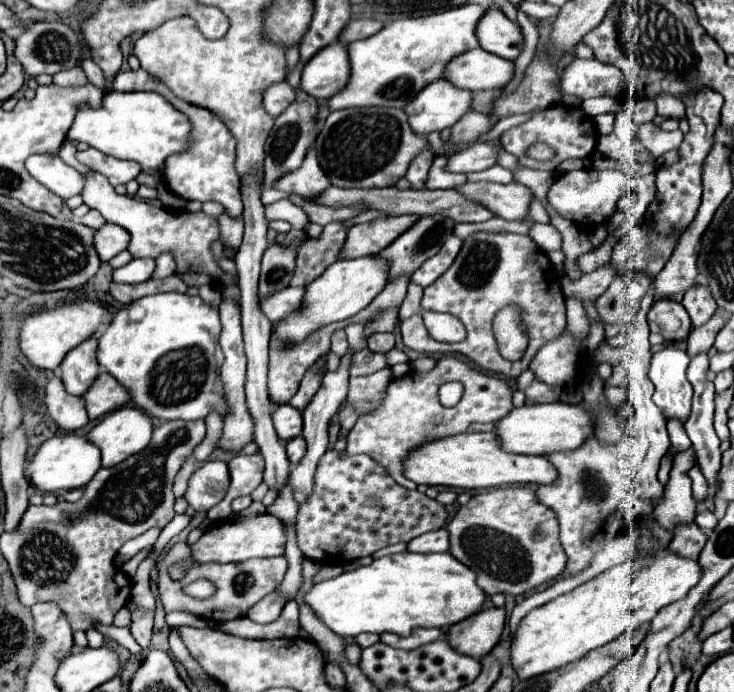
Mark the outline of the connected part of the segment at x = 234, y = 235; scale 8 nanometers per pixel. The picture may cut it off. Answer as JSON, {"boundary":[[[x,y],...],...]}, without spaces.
{"boundary":[[[220,215],[218,217],[220,223],[220,235],[222,235],[222,243],[230,249],[238,249],[240,241],[242,241],[242,233],[244,233],[244,221],[240,217],[228,217],[228,215]]]}

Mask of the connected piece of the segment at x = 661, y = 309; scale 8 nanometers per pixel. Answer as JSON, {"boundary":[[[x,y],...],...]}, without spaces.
{"boundary":[[[658,299],[650,309],[650,331],[668,341],[686,339],[690,333],[690,317],[682,303],[674,299]]]}

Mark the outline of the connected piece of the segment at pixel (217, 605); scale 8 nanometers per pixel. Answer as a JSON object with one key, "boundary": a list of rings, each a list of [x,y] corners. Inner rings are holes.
{"boundary":[[[176,543],[162,559],[160,565],[160,581],[158,581],[158,591],[160,591],[160,599],[166,611],[190,611],[198,617],[204,619],[218,619],[218,621],[232,621],[238,617],[246,617],[250,607],[256,605],[262,597],[266,597],[268,593],[272,593],[284,579],[288,569],[286,557],[270,557],[270,559],[248,559],[244,563],[192,563],[192,555],[190,555],[190,547],[186,543]],[[172,563],[190,563],[184,571],[182,579],[172,579],[170,577],[170,567]],[[198,579],[208,579],[214,587],[216,593],[208,599],[196,599],[190,595],[182,593],[182,585],[188,585],[192,581]]]}

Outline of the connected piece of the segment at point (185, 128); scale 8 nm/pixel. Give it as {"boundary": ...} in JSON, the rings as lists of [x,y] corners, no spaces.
{"boundary":[[[110,91],[106,93],[104,105],[100,109],[80,107],[68,131],[70,141],[84,141],[90,147],[102,151],[104,155],[136,161],[142,167],[142,173],[152,175],[158,181],[156,185],[158,201],[164,207],[172,207],[172,209],[184,209],[186,201],[166,187],[164,163],[170,155],[176,155],[188,149],[190,135],[192,135],[192,123],[188,121],[184,113],[174,109],[162,95],[142,93],[142,91],[136,91],[136,93]]]}

